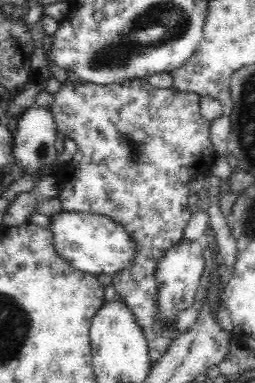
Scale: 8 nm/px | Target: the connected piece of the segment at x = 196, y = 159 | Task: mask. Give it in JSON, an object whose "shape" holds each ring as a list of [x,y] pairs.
{"shape":[[[132,79],[122,81],[120,83],[114,83],[111,85],[94,85],[92,82],[86,81],[68,81],[62,82],[60,89],[53,94],[52,102],[50,105],[50,111],[53,114],[57,129],[64,133],[67,138],[70,138],[76,142],[77,154],[72,160],[72,174],[62,179],[60,183],[57,198],[62,203],[62,212],[64,213],[91,213],[100,214],[106,216],[112,221],[120,223],[120,226],[124,227],[124,230],[130,235],[130,238],[134,240],[136,254],[132,261],[132,264],[128,264],[127,268],[121,273],[117,273],[112,278],[112,284],[125,305],[132,311],[133,317],[136,322],[141,326],[145,339],[148,343],[150,362],[154,363],[167,351],[168,345],[173,341],[175,336],[174,326],[171,324],[164,324],[158,322],[158,296],[159,296],[159,284],[156,283],[155,270],[158,269],[159,261],[162,260],[163,253],[171,246],[180,242],[187,222],[193,220],[192,215],[194,211],[189,206],[189,191],[188,184],[196,179],[199,175],[206,174],[210,171],[213,163],[216,159],[216,153],[212,148],[212,142],[209,138],[208,127],[210,121],[203,117],[199,111],[200,95],[191,92],[179,91],[173,87],[167,89],[161,89],[160,87],[152,86],[147,79]]]}

